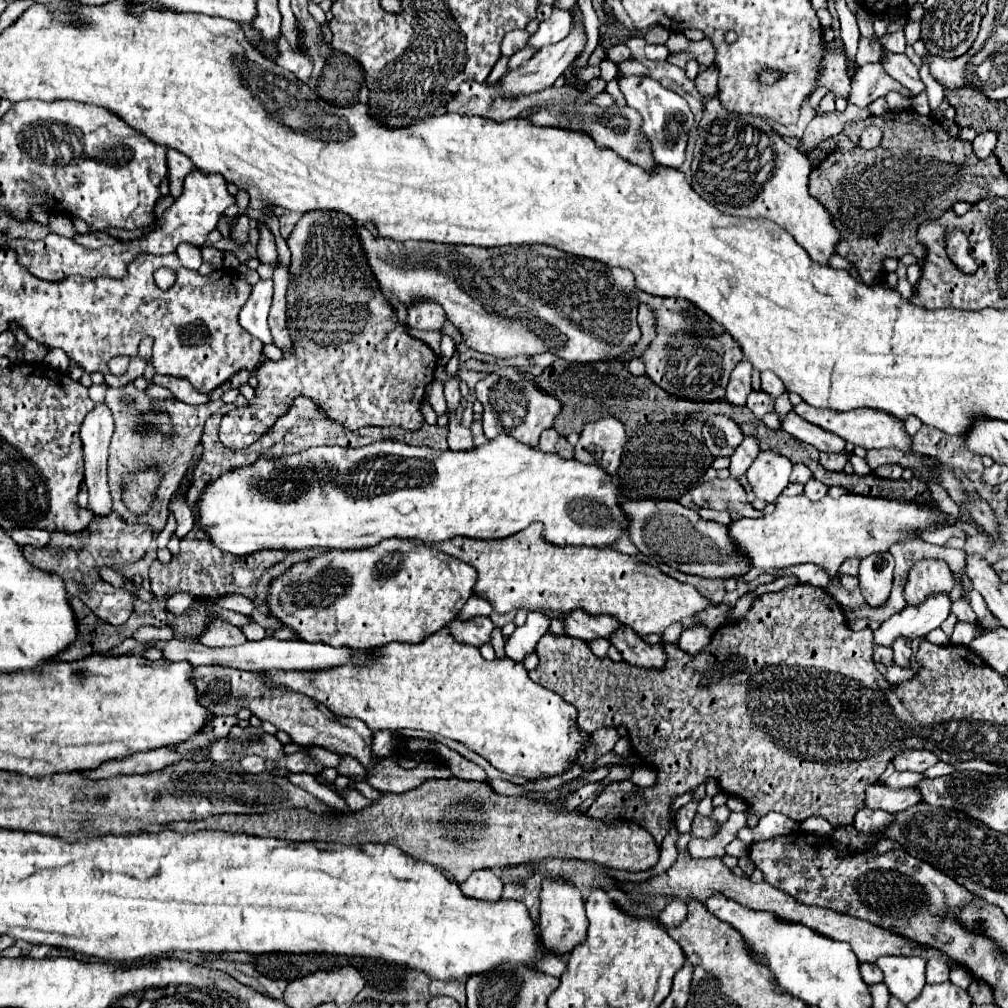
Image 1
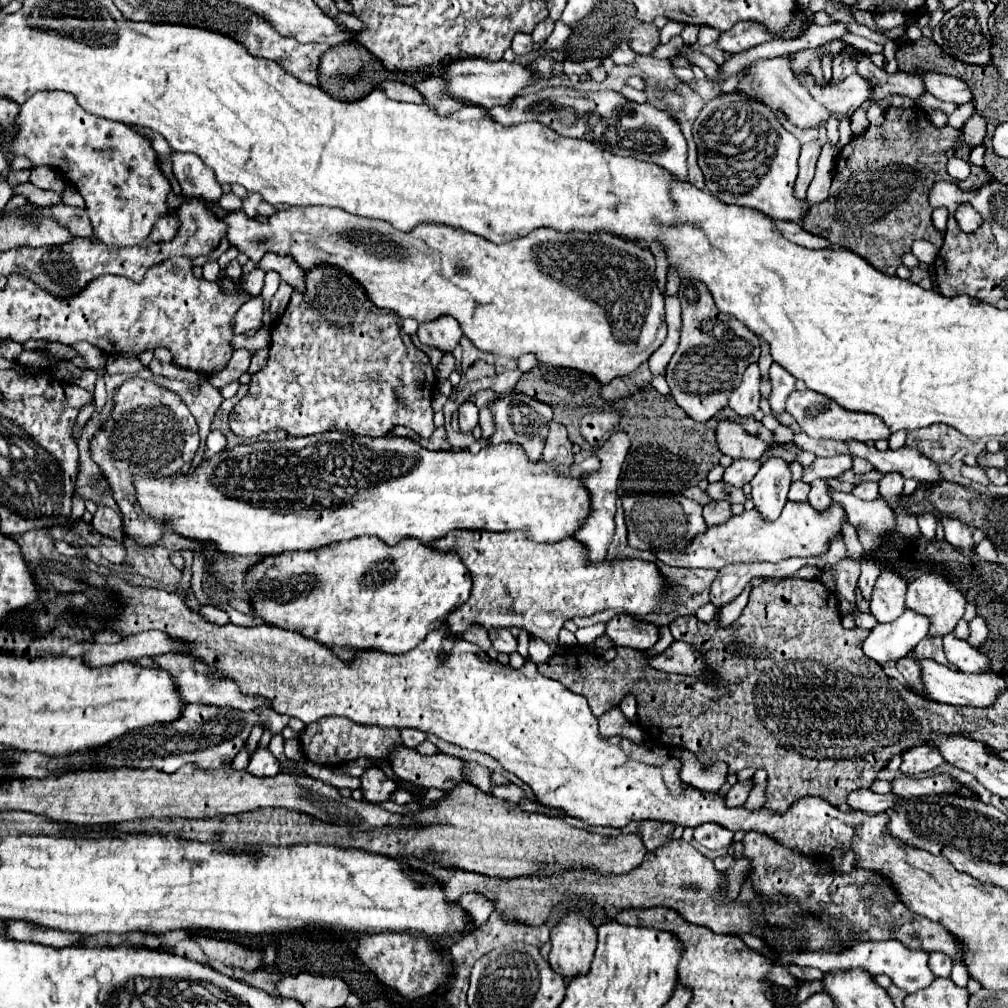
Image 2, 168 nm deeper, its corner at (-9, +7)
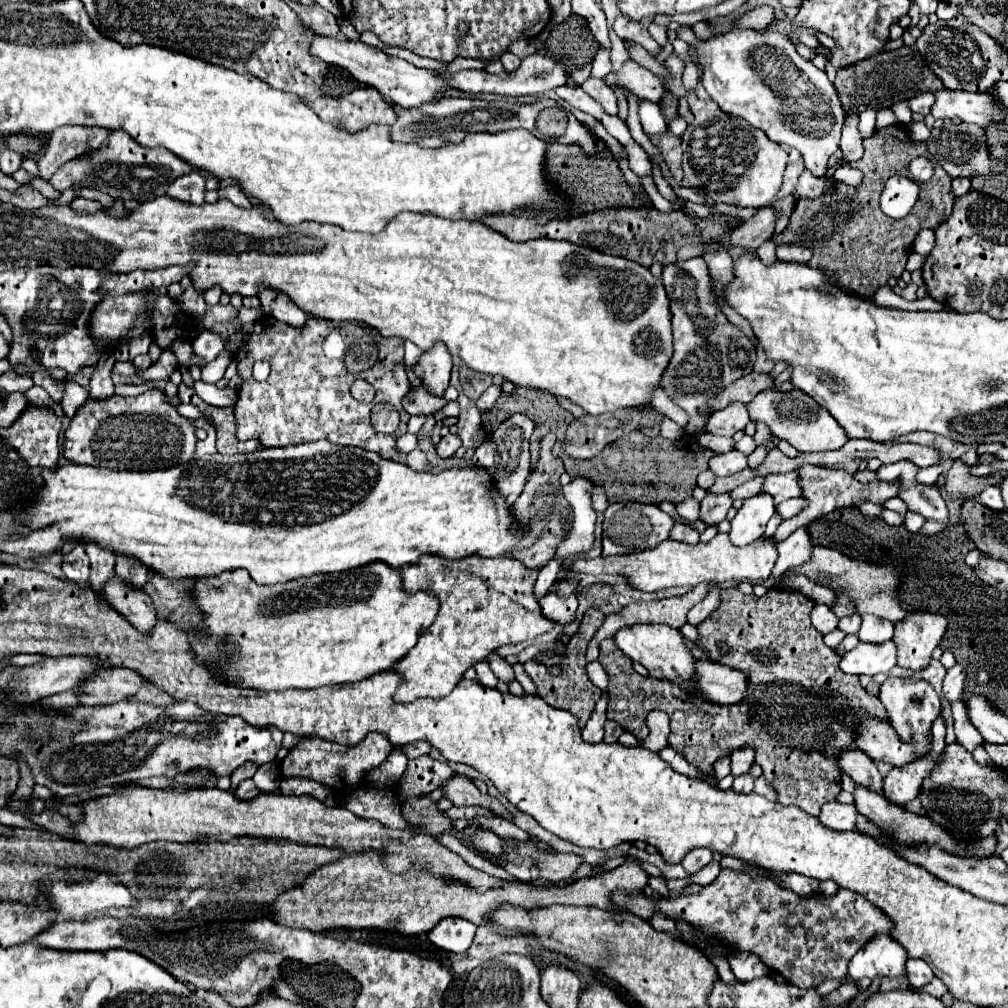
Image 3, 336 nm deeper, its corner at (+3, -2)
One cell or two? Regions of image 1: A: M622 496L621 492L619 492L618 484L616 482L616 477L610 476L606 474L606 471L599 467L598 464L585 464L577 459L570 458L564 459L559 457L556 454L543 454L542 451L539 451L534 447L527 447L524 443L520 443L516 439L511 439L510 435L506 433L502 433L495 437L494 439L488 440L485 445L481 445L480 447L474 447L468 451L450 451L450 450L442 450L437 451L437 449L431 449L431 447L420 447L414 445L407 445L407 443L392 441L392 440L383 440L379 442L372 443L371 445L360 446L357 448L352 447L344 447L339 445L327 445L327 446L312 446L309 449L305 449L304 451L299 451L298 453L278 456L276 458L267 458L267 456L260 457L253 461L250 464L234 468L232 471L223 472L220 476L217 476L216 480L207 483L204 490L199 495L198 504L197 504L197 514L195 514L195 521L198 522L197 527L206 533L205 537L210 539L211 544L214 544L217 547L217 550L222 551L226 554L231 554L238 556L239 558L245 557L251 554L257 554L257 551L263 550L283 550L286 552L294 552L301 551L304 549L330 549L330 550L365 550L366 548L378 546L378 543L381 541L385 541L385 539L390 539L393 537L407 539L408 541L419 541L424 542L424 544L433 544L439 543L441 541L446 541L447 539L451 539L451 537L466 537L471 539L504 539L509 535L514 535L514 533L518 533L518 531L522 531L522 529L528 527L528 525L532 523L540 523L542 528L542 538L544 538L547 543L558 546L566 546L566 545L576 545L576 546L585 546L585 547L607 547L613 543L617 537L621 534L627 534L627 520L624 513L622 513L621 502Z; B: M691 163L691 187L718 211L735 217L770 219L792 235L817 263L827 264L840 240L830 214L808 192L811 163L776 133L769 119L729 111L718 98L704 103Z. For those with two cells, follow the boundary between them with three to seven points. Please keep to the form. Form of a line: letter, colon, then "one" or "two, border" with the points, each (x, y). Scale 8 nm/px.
A: one
B: one

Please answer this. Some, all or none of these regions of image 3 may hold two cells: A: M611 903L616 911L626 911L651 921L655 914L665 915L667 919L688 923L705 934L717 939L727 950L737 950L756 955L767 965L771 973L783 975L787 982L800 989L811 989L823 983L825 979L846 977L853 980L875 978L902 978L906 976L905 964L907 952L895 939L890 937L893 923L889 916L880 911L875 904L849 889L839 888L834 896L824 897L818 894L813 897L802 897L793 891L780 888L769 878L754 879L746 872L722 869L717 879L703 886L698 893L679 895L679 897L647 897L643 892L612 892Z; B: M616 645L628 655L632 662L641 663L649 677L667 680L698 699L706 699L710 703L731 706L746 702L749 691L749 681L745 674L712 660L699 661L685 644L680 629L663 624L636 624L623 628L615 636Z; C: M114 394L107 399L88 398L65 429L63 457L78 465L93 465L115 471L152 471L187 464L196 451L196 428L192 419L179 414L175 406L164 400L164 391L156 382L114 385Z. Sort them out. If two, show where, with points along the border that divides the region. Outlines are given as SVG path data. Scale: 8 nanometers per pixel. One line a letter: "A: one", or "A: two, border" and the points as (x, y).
A: two, border (889, 934), (887, 932), (876, 933), (848, 960), (848, 977)
B: two, border (698, 660), (695, 663), (693, 687), (704, 698)
C: two, border (158, 388), (147, 389), (134, 396), (113, 394)

